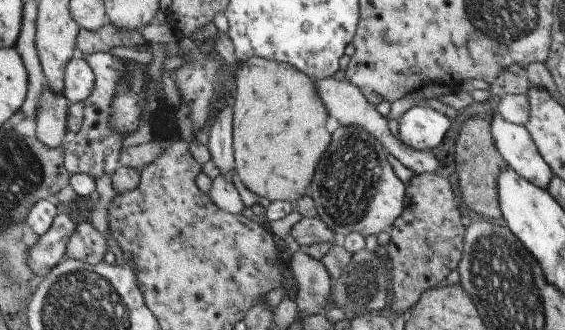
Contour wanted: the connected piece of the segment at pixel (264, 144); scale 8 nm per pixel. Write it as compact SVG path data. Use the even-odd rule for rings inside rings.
M254 56L237 67L235 105L235 158L236 172L243 185L257 197L297 204L308 193L317 165L323 153L331 145L331 133L327 129L329 113L317 91L317 85L306 73L293 65Z

